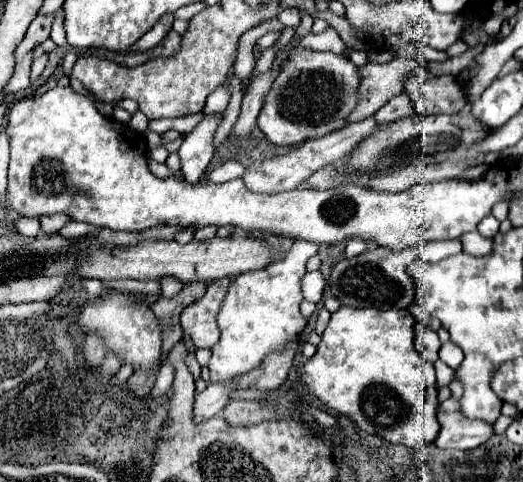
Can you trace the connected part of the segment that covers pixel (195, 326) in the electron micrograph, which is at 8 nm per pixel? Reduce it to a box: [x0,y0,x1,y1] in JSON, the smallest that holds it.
[179,277,233,347]

